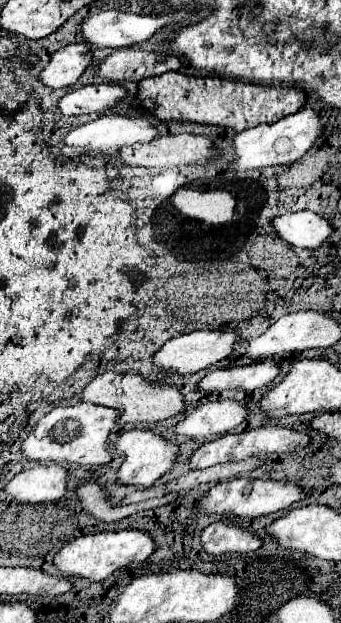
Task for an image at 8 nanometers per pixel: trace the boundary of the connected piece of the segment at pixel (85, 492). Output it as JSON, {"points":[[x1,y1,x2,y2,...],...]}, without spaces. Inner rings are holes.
{"points":[[82,483,76,489,76,497,78,503,82,507,82,511,86,511,88,515,92,515,96,521,120,521,132,513,144,511,144,509,152,509,152,503,142,503,142,505,112,505,108,503,108,495,102,487,98,487,96,483]]}

